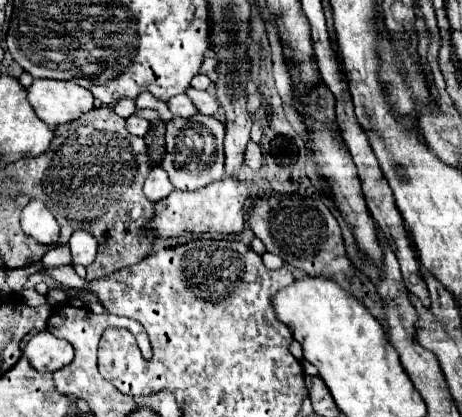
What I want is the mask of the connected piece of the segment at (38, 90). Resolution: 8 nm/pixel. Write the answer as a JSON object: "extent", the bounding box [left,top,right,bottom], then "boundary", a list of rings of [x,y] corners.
{"extent":[28,78,94,128],"boundary":[[[36,78],[28,88],[28,100],[42,122],[50,128],[72,122],[94,108],[94,96],[76,82]]]}

